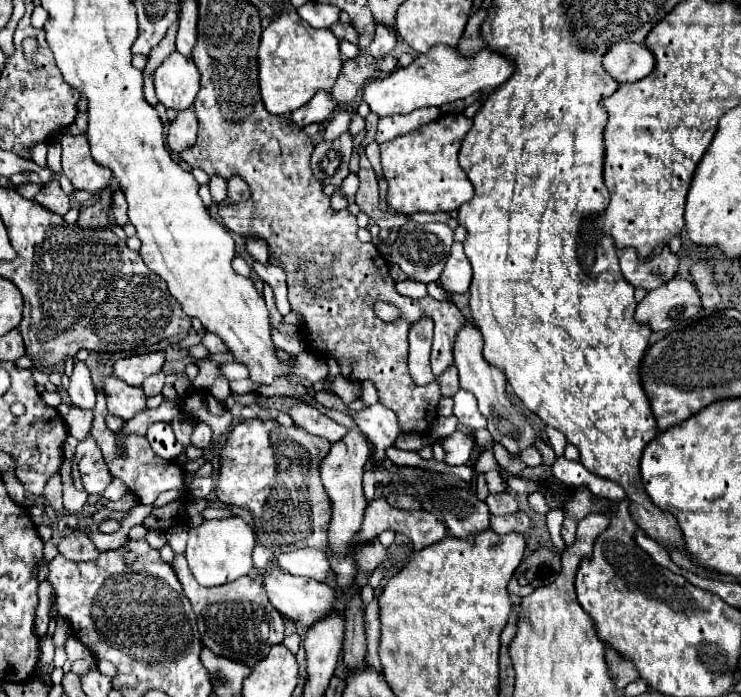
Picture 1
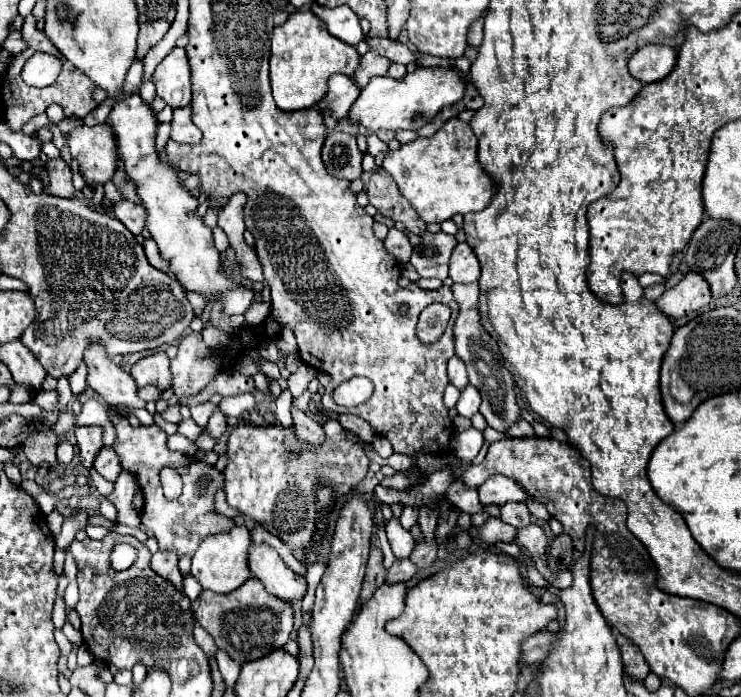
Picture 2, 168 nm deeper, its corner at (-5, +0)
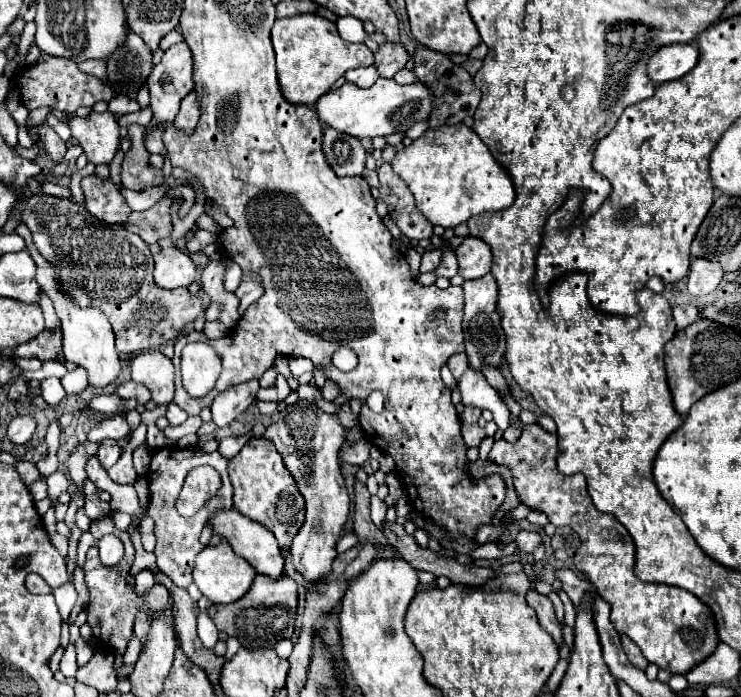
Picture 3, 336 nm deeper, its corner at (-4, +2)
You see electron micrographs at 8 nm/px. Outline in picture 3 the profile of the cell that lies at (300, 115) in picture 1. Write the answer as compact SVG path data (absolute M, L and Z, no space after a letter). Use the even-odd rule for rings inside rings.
M375 65L363 67L363 69L351 69L345 73L347 81L353 81L359 87L371 87L379 79L379 71Z

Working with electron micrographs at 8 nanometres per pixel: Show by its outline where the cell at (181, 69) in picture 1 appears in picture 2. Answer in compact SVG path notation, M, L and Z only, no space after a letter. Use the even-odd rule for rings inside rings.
M174 47L156 67L152 81L156 85L158 97L162 97L172 109L190 105L192 89L190 89L190 65L186 51Z

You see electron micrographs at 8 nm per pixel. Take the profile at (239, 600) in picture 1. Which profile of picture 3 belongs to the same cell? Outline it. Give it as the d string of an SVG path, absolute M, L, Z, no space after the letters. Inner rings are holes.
M257 575L249 593L243 599L239 599L237 603L231 603L231 607L221 607L221 609L229 609L229 611L225 611L227 615L219 617L217 611L211 613L211 619L215 621L219 631L223 631L231 637L237 637L239 643L247 649L275 649L281 639L291 639L291 635L293 635L293 625L295 625L295 617L297 617L297 583L287 575L283 579L267 579L265 575Z

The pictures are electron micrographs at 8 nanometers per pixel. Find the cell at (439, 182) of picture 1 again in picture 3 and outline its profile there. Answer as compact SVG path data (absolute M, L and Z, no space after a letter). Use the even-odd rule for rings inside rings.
M463 123L425 131L423 137L395 155L393 171L411 189L417 209L433 223L453 229L473 215L511 207L515 189L509 173L495 161L477 133Z

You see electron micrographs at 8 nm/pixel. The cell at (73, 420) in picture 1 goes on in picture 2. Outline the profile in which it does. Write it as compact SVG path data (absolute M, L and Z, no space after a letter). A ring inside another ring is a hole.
M88 425L88 427L76 427L74 429L74 435L76 435L76 441L78 441L78 451L80 451L80 463L86 467L86 469L92 469L92 461L94 461L94 455L102 449L102 433L100 429L96 429L94 425Z

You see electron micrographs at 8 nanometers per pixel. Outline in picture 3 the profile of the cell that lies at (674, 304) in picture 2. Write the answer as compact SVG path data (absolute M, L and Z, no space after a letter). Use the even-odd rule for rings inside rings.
M693 259L689 275L687 275L689 293L695 297L709 295L711 291L717 289L723 275L725 275L725 271L723 271L723 267L719 267L719 263L711 261L711 259Z

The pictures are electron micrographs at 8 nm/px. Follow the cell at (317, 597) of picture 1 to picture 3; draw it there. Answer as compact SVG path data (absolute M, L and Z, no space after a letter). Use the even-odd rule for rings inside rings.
M235 509L215 511L215 515L211 515L211 519L207 519L207 523L209 523L213 535L223 537L223 539L233 547L233 551L235 551L237 555L241 555L243 559L247 559L247 561L255 567L257 573L267 575L267 577L271 577L271 579L277 579L277 577L283 575L283 563L285 563L285 561L283 561L283 555L281 555L281 551L279 551L279 547L277 547L275 535L273 535L267 527L263 527L261 523L255 523L255 521L247 519L245 515L241 515L241 513L235 511Z

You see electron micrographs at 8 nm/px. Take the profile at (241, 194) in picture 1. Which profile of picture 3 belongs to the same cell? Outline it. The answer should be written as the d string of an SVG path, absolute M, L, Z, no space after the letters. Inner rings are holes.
M243 277L243 281L241 281L239 289L235 291L235 295L239 299L239 313L243 315L245 309L261 297L261 283L257 281L257 277L247 277L247 279Z

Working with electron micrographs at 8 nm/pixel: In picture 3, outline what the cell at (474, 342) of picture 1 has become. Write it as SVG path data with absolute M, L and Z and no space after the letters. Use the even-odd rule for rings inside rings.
M489 273L485 277L465 281L465 317L463 317L463 333L465 333L465 353L469 355L469 363L473 369L481 369L481 363L489 363L499 367L505 355L505 333L501 327L501 317L497 313L497 283Z

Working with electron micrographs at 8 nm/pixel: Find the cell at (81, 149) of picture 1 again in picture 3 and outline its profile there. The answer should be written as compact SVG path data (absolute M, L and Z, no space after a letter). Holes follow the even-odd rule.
M111 111L95 113L87 117L73 117L69 121L73 139L83 147L85 155L95 165L109 165L119 149L119 125Z

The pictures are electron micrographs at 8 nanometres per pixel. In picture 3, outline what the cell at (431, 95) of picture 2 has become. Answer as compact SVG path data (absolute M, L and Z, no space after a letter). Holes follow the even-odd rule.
M379 79L373 87L357 87L355 83L343 83L339 89L327 91L317 103L315 113L321 123L347 133L357 139L373 139L379 135L391 135L405 131L413 123L427 119L431 113L431 93L423 83L399 85L393 79Z

